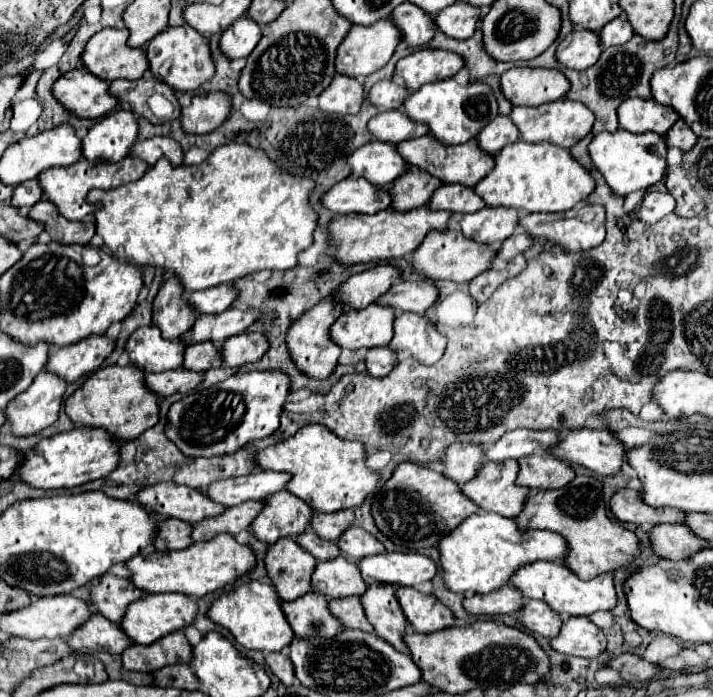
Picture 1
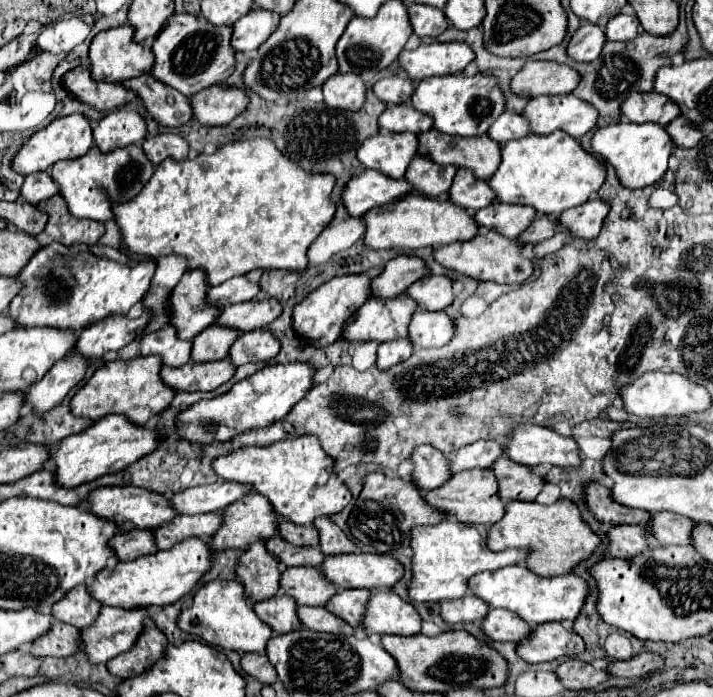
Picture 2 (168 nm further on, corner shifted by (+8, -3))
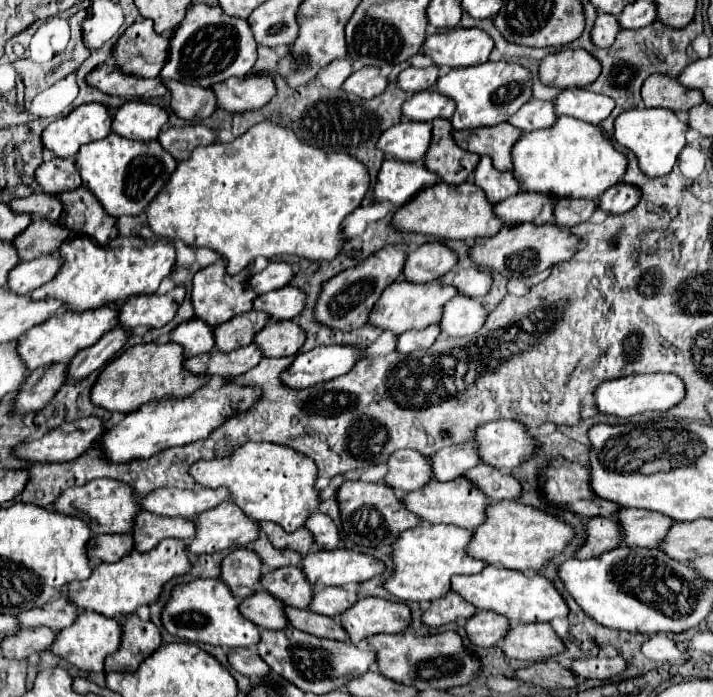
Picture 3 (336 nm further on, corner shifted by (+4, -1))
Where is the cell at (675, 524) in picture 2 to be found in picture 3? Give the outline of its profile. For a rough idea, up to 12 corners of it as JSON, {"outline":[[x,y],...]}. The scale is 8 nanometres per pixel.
{"outline":[[619,508],[625,544],[657,548],[673,524],[667,516]]}

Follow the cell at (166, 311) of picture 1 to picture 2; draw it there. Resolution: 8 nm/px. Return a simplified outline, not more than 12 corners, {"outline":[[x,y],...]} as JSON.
{"outline":[[189,270],[171,290],[171,326],[193,340],[219,314],[205,304],[203,270]]}

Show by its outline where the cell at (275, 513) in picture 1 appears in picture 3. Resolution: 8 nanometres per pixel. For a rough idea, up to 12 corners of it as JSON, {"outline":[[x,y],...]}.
{"outline":[[233,502],[193,518],[189,554],[241,548],[259,538],[257,522]]}

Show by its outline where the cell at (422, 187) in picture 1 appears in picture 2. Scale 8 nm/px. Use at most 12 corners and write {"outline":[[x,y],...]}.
{"outline":[[415,156],[405,172],[417,194],[441,198],[455,166]]}

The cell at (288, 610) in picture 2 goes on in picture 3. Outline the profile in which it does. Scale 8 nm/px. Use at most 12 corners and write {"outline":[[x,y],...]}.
{"outline":[[257,588],[239,610],[259,628],[289,624],[283,602]]}

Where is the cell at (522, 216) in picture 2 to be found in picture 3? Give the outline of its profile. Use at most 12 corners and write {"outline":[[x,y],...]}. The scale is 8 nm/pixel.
{"outline":[[519,192],[495,204],[509,226],[553,220],[557,198]]}

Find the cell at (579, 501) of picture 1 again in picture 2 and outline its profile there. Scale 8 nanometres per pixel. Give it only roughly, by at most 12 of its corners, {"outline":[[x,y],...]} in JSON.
{"outline":[[569,498],[513,500],[487,546],[565,576],[601,546]]}

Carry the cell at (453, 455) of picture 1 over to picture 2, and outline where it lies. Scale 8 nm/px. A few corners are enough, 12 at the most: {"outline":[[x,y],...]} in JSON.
{"outline":[[433,446],[413,450],[413,482],[433,490],[451,478],[447,456]]}

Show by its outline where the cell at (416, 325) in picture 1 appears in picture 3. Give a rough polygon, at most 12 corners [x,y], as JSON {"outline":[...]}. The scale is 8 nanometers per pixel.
{"outline":[[457,294],[439,322],[443,336],[469,336],[483,328],[487,310]]}

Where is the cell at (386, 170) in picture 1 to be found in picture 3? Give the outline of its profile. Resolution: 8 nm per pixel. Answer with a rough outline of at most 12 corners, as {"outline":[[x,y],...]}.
{"outline":[[401,120],[377,148],[397,160],[421,160],[431,124]]}

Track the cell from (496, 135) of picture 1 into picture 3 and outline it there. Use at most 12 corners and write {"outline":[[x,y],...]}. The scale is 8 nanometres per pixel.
{"outline":[[531,100],[509,122],[523,132],[557,122],[553,100]]}

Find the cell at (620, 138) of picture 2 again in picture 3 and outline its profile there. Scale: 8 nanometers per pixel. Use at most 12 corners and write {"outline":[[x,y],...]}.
{"outline":[[667,108],[615,120],[617,142],[641,170],[665,176],[685,146],[687,120]]}

